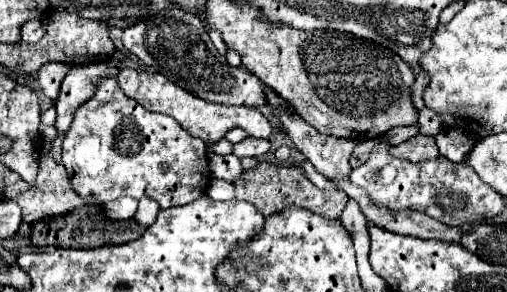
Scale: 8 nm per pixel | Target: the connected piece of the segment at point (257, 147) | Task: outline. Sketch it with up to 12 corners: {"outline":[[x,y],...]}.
{"outline":[[247,137],[234,146],[238,158],[258,158],[270,150],[268,140]]}

